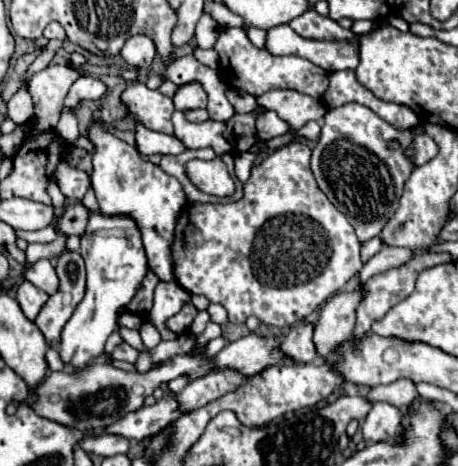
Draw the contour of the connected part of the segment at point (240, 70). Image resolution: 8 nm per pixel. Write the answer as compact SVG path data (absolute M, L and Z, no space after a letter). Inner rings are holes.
M222 28L218 32L214 48L220 54L220 66L222 66L224 76L228 78L228 84L232 88L244 90L256 98L274 88L296 90L296 92L308 94L312 98L322 98L324 90L328 88L326 70L320 70L316 64L312 64L300 56L274 56L266 48L256 48L256 46L252 46L252 42L248 40L248 34L242 28Z

